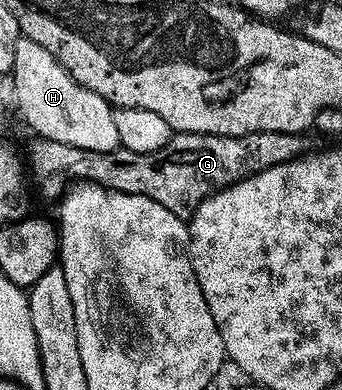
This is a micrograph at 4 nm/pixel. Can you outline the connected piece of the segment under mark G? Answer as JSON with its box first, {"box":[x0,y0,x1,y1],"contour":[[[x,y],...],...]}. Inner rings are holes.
{"box":[28,132,305,218],"contour":[[[177,132],[173,135],[169,147],[150,154],[134,154],[134,150],[126,150],[119,146],[107,150],[84,149],[62,145],[61,142],[53,140],[36,138],[28,148],[28,160],[32,163],[32,176],[36,179],[36,184],[44,196],[57,195],[56,197],[59,197],[69,182],[87,182],[108,188],[112,192],[145,196],[158,202],[158,206],[166,206],[166,210],[170,210],[170,214],[188,218],[206,197],[220,192],[224,188],[229,188],[232,184],[237,184],[245,176],[253,176],[255,172],[261,172],[270,166],[278,166],[287,160],[296,159],[305,151],[304,139],[303,135],[290,132],[255,132],[245,136],[215,136],[197,132]]]}

